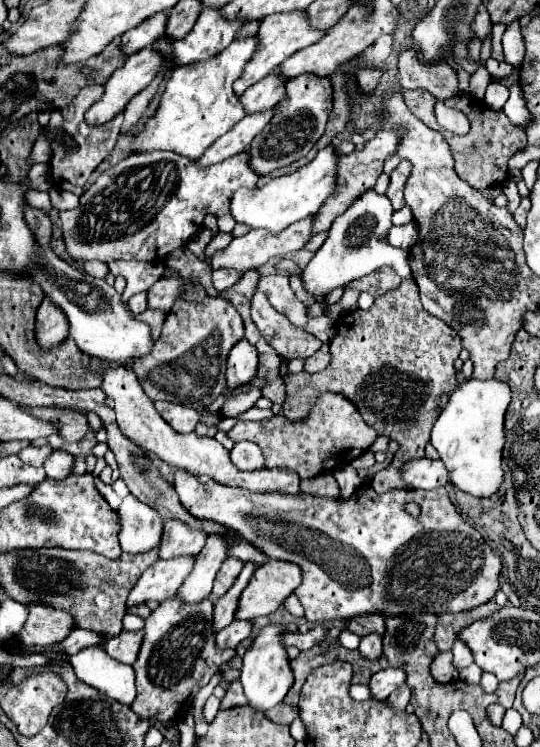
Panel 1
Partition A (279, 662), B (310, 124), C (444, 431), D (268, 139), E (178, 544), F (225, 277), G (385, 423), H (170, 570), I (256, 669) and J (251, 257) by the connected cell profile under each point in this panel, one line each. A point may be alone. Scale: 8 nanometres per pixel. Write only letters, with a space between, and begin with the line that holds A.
A I
B D
C
E
F
G
H
J

